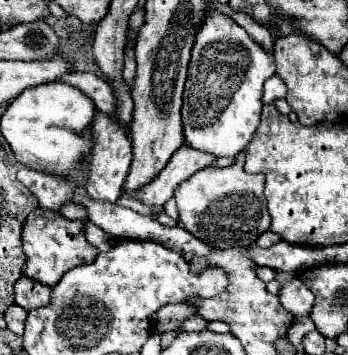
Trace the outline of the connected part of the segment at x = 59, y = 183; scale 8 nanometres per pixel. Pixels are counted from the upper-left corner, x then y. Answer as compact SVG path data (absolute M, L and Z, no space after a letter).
M20 168L18 170L18 180L28 182L30 192L38 198L40 208L54 210L58 212L64 202L70 202L74 194L74 184L66 178L34 172L30 168Z

